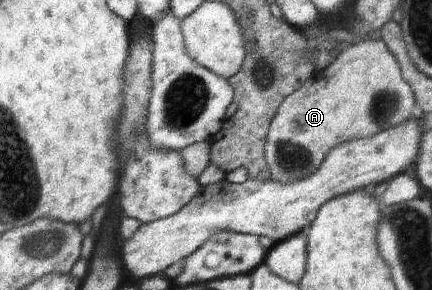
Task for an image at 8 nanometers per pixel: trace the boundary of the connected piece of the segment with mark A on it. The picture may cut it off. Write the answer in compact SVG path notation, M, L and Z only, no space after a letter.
M365 37L357 44L346 44L325 69L315 70L304 85L288 95L272 117L263 147L270 179L280 184L305 179L317 171L335 146L347 140L370 138L383 130L400 126L415 116L416 111L412 87L403 79L398 61L383 40Z

